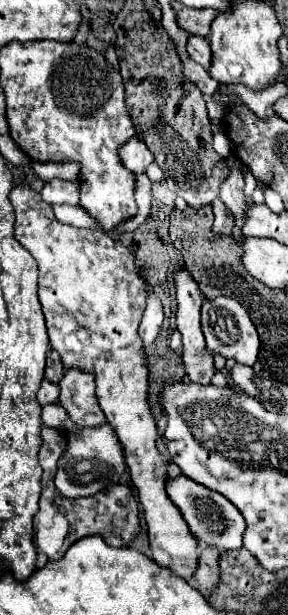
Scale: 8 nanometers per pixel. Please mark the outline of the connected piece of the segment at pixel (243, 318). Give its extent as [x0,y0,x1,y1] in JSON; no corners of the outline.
[201,297,259,367]

